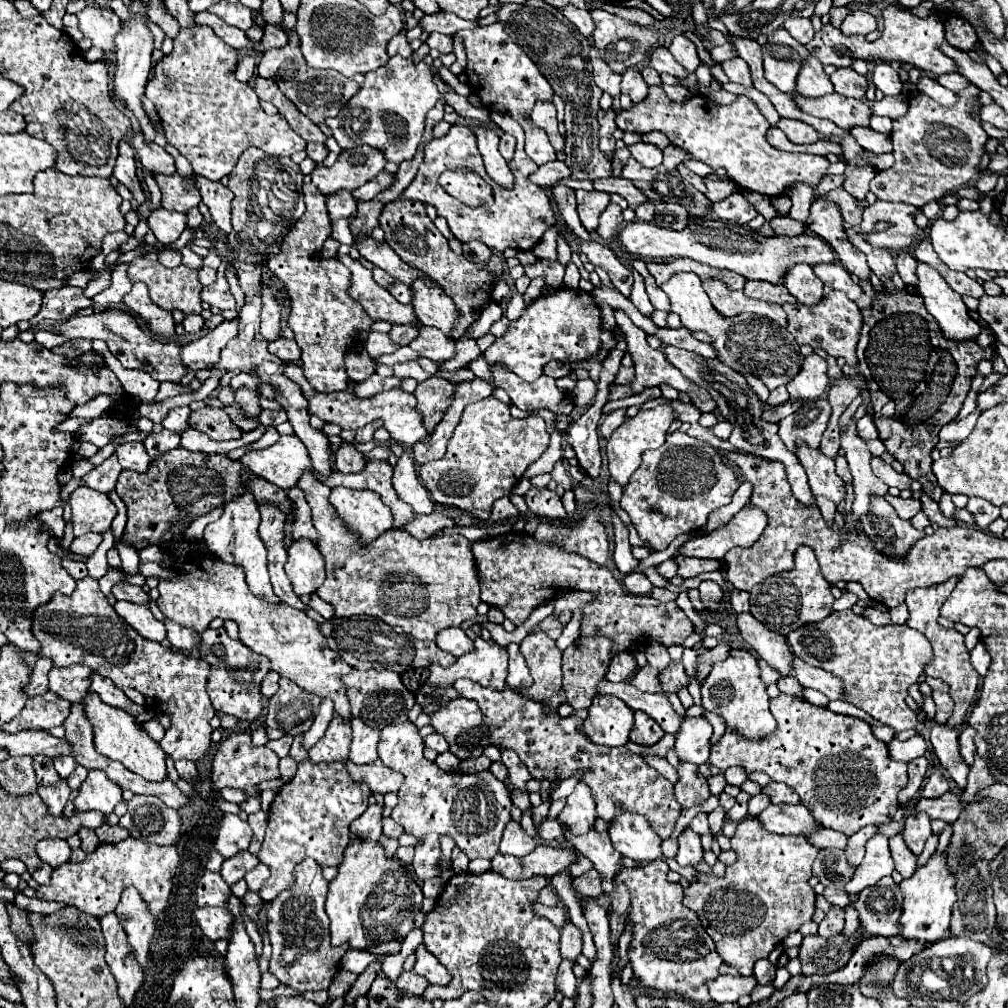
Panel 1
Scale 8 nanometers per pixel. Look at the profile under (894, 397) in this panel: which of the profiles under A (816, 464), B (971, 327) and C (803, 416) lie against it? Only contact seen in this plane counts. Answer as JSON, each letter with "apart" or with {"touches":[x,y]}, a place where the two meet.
{"A":"apart","B":{"touches":[939,323]},"C":"apart"}

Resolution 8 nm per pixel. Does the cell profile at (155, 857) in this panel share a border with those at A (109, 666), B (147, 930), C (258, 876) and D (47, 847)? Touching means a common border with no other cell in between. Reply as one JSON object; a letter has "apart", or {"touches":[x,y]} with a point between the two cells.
{"A":"apart","B":{"touches":[141,896]},"C":"apart","D":{"touches":[61,864]}}

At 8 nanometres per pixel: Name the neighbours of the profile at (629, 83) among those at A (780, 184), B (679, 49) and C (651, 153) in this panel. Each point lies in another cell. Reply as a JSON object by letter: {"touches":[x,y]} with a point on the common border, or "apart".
{"A":{"touches":[639,101]},"B":"apart","C":"apart"}

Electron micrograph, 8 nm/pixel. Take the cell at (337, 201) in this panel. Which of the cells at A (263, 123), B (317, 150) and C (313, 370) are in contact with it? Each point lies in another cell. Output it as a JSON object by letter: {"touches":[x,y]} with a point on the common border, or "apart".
{"A":"apart","B":"apart","C":{"touches":[327,209]}}

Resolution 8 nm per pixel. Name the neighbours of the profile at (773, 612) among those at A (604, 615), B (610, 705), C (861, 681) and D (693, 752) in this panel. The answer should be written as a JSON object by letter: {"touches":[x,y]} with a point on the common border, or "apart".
{"A":"apart","B":"apart","C":{"touches":[810,624]},"D":"apart"}

